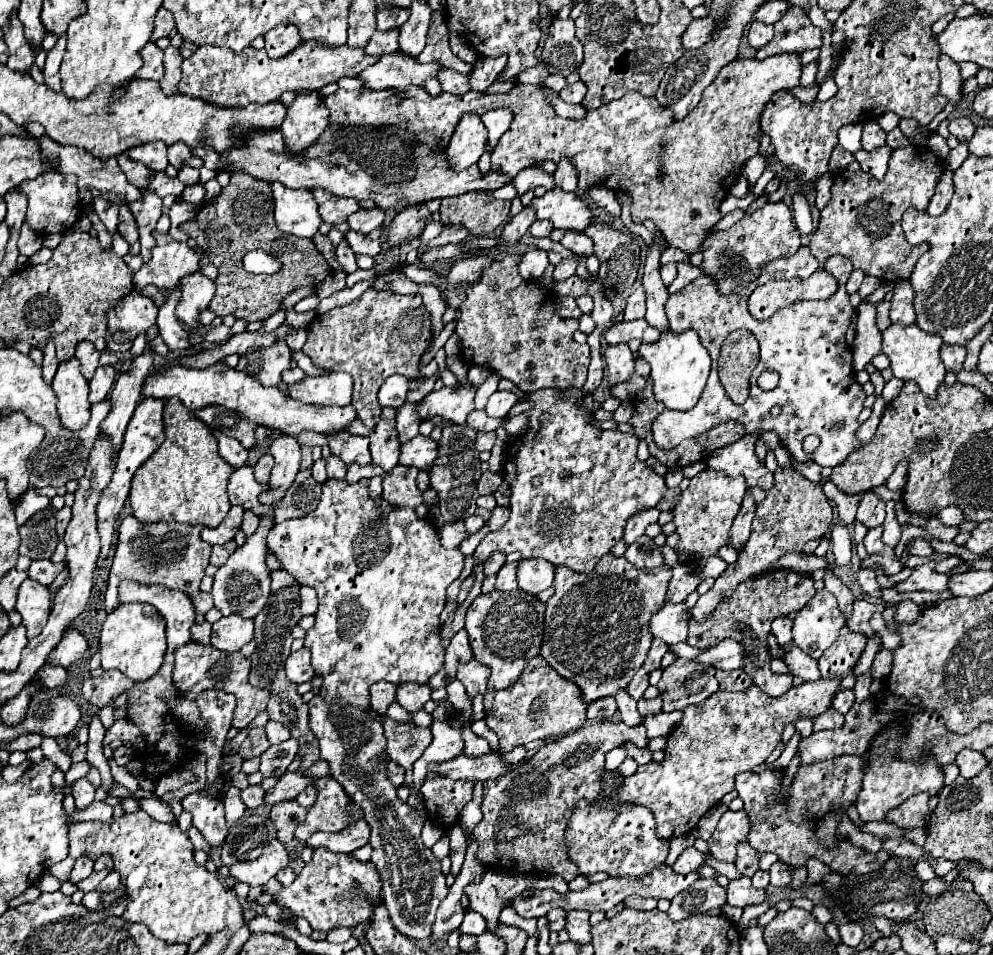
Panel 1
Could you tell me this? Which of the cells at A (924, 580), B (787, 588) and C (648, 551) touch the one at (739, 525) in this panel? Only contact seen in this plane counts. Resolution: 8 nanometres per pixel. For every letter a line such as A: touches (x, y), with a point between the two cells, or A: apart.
A: apart
B: apart
C: apart

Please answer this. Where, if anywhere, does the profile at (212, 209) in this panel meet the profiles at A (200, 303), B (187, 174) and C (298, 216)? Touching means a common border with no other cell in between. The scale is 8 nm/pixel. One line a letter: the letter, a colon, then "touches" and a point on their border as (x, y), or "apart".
A: touches (213, 294)
B: apart
C: touches (275, 222)

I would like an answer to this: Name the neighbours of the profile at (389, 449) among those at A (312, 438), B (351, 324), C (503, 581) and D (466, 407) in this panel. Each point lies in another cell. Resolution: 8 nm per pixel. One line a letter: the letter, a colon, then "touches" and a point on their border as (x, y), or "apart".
A: apart
B: touches (379, 417)
C: apart
D: apart

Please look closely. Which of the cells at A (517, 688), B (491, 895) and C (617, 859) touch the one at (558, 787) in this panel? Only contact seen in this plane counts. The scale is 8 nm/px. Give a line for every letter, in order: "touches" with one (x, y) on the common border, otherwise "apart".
A: touches (577, 729)
B: touches (530, 873)
C: touches (569, 818)

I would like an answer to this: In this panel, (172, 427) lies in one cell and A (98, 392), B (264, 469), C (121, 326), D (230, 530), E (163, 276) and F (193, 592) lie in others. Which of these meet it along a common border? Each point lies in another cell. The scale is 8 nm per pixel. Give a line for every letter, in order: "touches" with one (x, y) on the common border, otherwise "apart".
A: apart
B: apart
C: apart
D: touches (221, 520)
E: apart
F: touches (166, 521)

